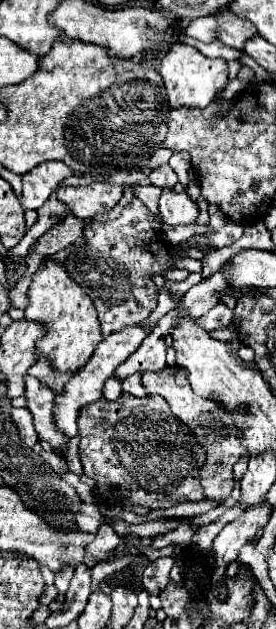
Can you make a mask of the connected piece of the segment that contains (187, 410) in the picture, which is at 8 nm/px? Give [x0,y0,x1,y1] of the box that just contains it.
[142,367,244,505]

